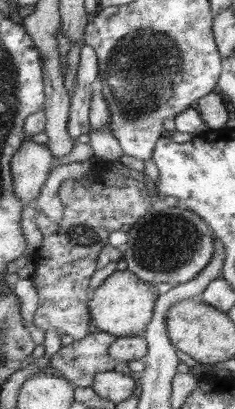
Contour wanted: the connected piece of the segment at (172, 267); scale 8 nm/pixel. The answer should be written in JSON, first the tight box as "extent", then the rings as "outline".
{"extent":[124,205,215,287],"outline":[[[159,205],[152,209],[128,234],[124,260],[129,271],[146,282],[172,283],[173,287],[197,278],[215,256],[213,228],[197,212],[179,205]]]}

